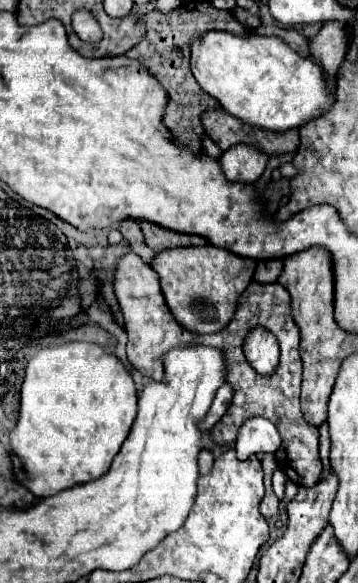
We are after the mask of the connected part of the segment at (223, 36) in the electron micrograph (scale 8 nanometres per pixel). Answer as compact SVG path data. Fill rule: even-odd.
M226 31L204 33L202 39L198 37L190 43L190 67L198 85L208 95L212 95L230 115L270 131L288 131L300 127L302 123L308 123L330 111L336 101L334 93L328 91L322 69L310 59L302 59L276 35L260 35L254 31L246 35L234 35Z

